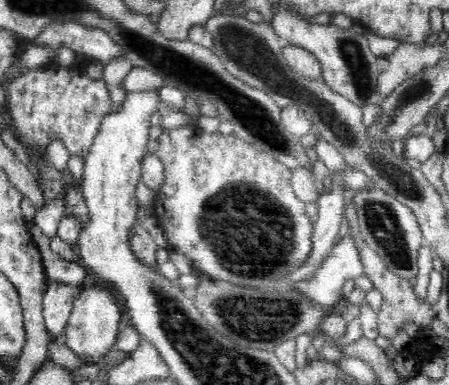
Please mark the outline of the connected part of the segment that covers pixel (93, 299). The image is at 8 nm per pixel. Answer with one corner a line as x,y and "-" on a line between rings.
104,285
79,290
64,330
65,345
82,357
87,364
95,364
113,348
119,333
120,318
122,318
122,308
120,308
118,300
108,290
105,290

